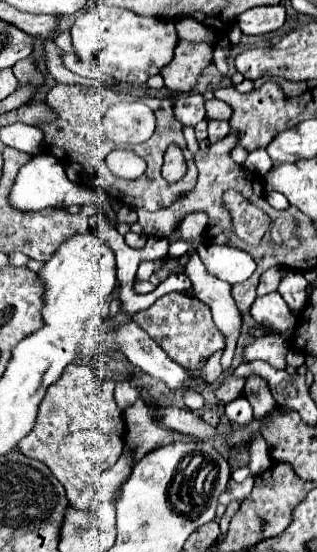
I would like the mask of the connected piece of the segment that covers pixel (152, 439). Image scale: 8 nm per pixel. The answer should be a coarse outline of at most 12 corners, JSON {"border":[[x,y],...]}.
{"border":[[139,398],[123,412],[125,444],[135,466],[151,448],[209,442],[159,428]]}

